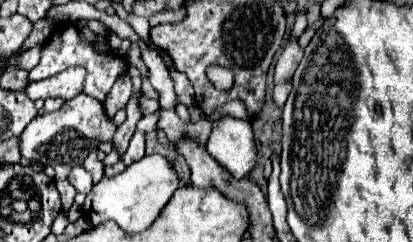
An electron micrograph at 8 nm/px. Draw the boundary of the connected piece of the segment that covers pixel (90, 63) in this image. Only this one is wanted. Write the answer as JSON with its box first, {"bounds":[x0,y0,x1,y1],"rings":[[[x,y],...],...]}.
{"bounds":[30,24,126,100],"rings":[[[66,24],[66,26],[58,26],[58,28],[54,28],[54,32],[52,32],[52,36],[46,40],[46,44],[44,44],[44,50],[42,50],[42,58],[40,58],[40,64],[34,68],[34,70],[30,70],[30,82],[34,82],[34,80],[42,80],[42,78],[48,78],[48,76],[54,76],[54,74],[58,74],[58,72],[62,72],[62,70],[66,70],[66,68],[70,68],[70,66],[82,66],[84,70],[86,70],[86,80],[84,80],[84,92],[88,94],[88,96],[92,96],[92,98],[96,98],[96,100],[104,100],[106,98],[106,94],[110,92],[110,88],[112,88],[112,84],[116,82],[116,78],[120,76],[120,74],[124,74],[126,72],[126,60],[122,60],[118,54],[114,54],[114,52],[104,52],[104,54],[100,54],[100,52],[96,52],[92,46],[84,46],[82,42],[80,42],[80,36],[78,36],[78,30],[74,28],[74,26],[70,26],[70,24]]]}

